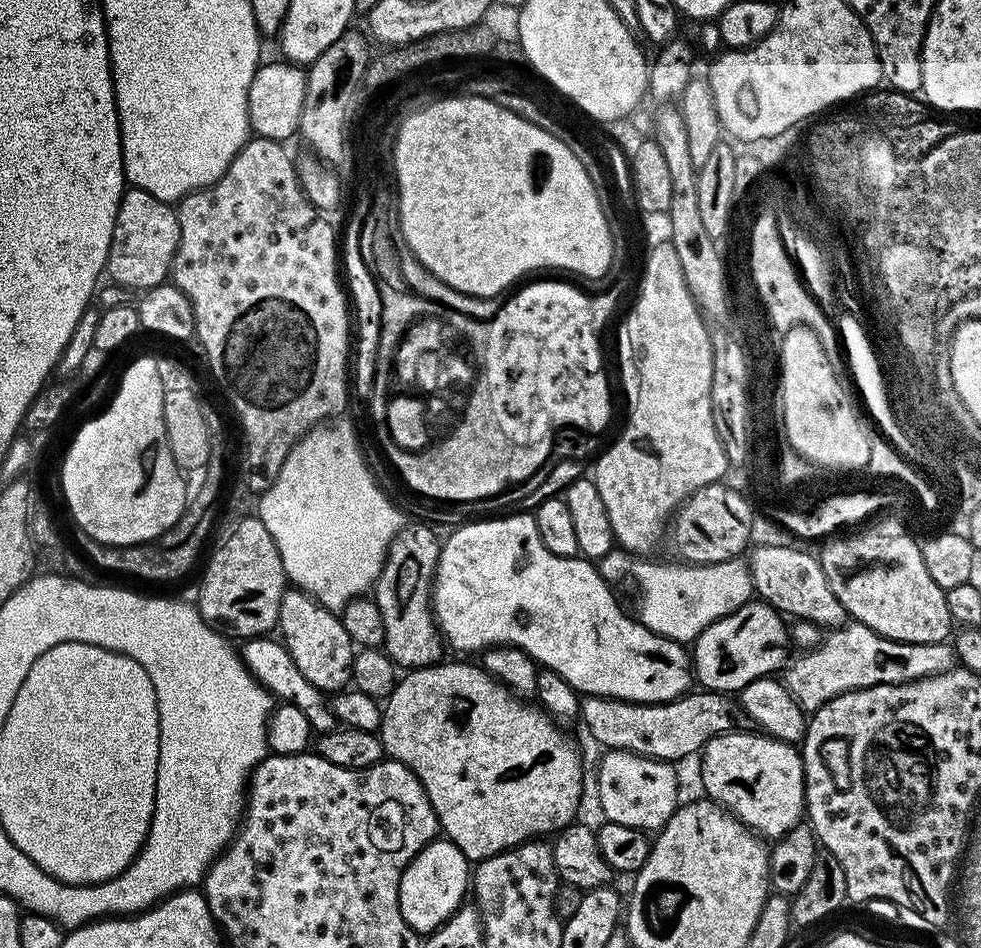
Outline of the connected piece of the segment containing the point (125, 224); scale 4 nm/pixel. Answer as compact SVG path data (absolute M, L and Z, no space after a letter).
M129 187L120 198L114 222L114 234L108 251L106 276L113 285L129 290L157 288L169 279L172 259L178 250L180 227L176 208L171 203L154 198L146 190Z

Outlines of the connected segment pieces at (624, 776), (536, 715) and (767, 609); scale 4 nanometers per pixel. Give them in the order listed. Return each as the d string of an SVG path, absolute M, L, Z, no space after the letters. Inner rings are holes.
M617 748L605 751L603 755L600 773L596 776L596 792L600 795L603 819L641 830L663 828L682 800L680 780L672 769L675 767L666 760L652 760L648 756L623 752Z
M441 662L432 664L429 668L413 668L407 674L399 677L398 683L388 693L386 703L380 717L380 740L384 744L384 751L389 757L402 762L422 782L430 802L434 806L434 814L440 819L443 835L452 841L469 862L479 862L490 858L507 848L515 848L517 844L540 838L543 832L556 834L577 819L576 811L580 808L580 791L583 790L584 768L580 765L580 752L576 744L567 736L565 729L544 709L532 702L525 702L521 697L513 694L505 684L489 676L483 667L472 664L447 664Z
M759 598L714 622L694 641L690 652L699 687L710 692L739 694L750 682L779 673L790 660L790 628L784 623L785 617Z

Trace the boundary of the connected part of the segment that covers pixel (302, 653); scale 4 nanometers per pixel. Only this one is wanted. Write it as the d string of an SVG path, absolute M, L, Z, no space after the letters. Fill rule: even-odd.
M299 590L285 591L280 607L278 636L303 678L321 693L335 694L349 687L354 645L350 634L346 634L343 619L337 613L328 611Z

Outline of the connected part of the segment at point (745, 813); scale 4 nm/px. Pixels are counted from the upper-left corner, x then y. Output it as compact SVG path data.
M733 730L724 732L720 736L713 736L712 739L704 745L698 756L698 761L700 760L700 784L704 787L703 795L707 797L707 799L714 800L720 807L728 809L736 819L742 821L745 826L751 828L753 832L764 838L769 838L768 836L779 838L786 835L793 827L801 823L802 817L806 812L804 807L804 758L793 745L787 744L784 740L775 740L773 736L767 734L755 735L756 736L750 732Z

